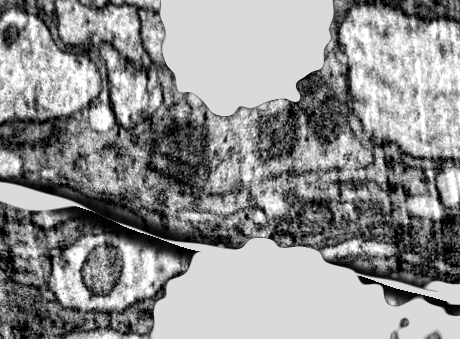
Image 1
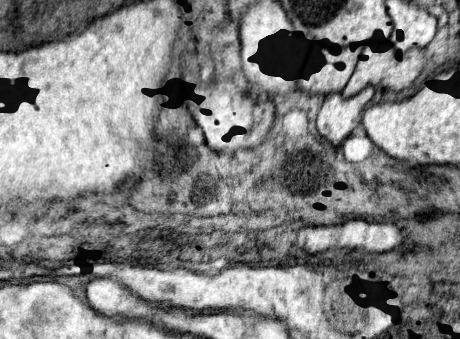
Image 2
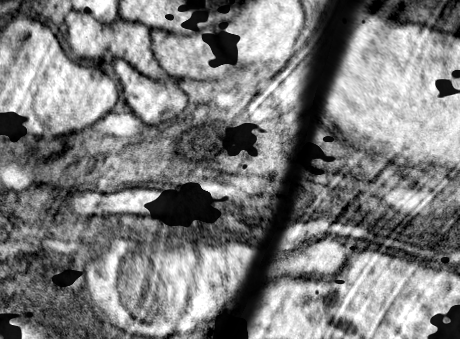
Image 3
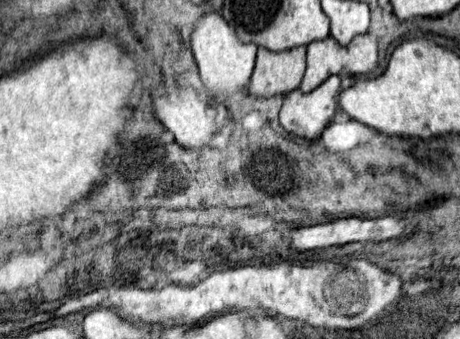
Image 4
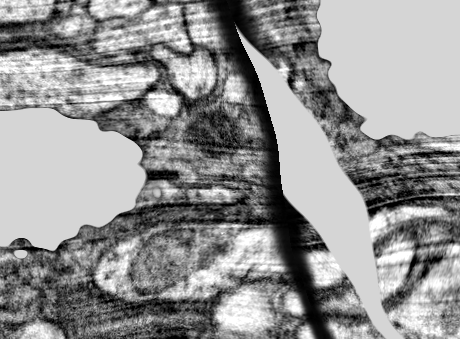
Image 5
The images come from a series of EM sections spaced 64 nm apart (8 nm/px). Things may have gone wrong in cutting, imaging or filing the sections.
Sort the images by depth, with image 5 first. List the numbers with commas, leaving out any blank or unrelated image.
5, 2, 4, 3, 1

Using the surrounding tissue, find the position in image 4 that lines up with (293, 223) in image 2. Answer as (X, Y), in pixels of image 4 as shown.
(275, 223)

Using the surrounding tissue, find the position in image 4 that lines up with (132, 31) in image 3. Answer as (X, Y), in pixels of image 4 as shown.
(320, 50)

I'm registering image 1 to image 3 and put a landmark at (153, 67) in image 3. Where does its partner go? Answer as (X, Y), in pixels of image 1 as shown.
(138, 51)

